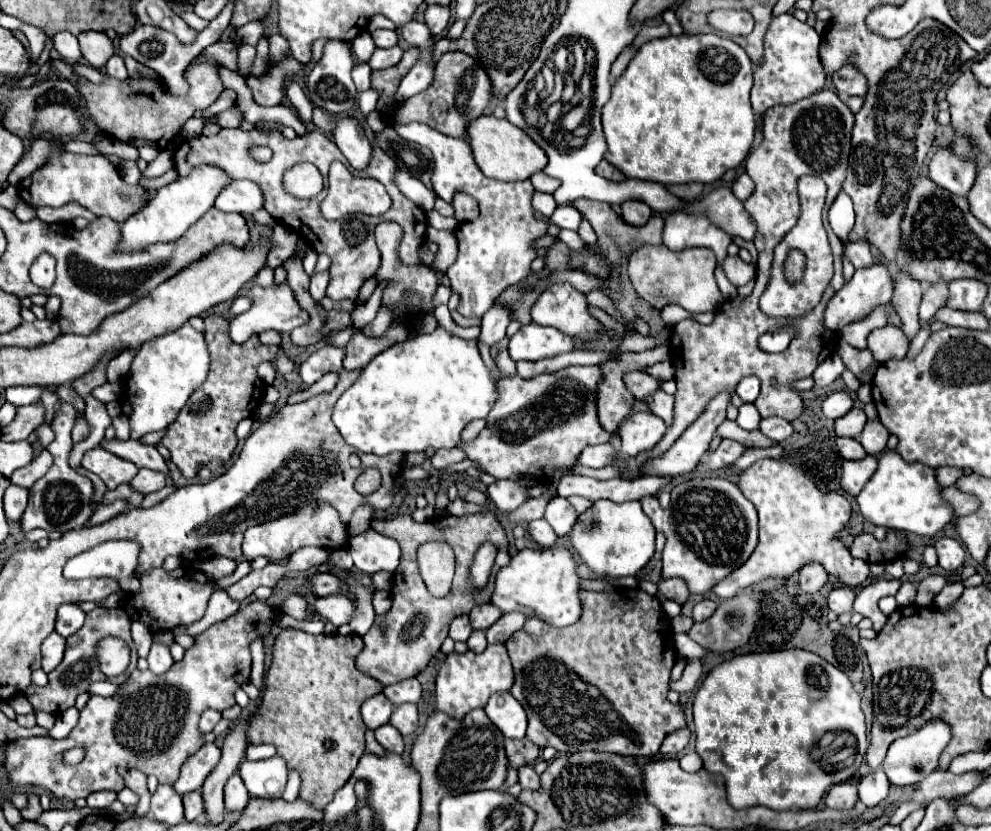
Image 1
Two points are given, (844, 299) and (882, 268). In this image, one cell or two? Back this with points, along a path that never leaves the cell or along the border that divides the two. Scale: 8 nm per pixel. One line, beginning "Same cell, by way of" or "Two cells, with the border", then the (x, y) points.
Same cell, by way of (867, 286)

